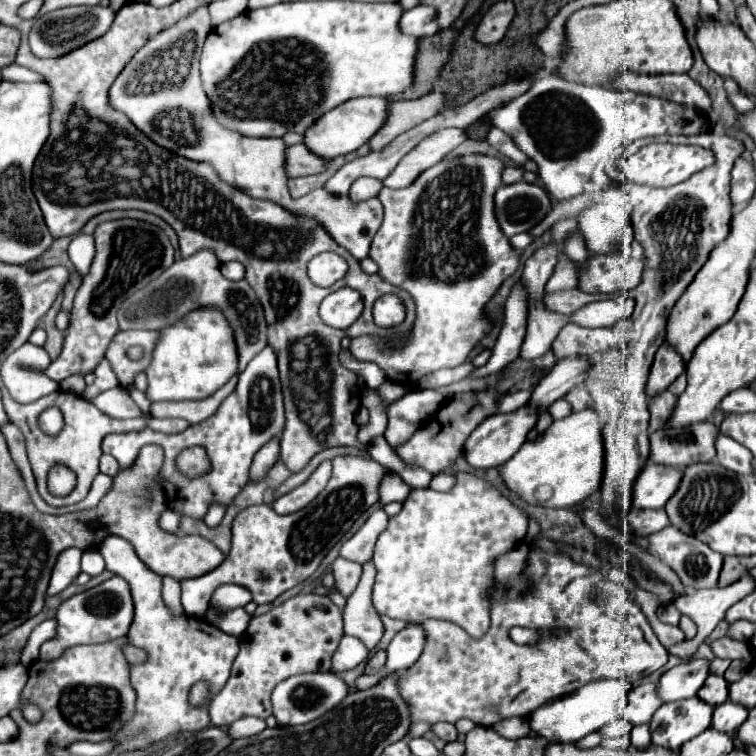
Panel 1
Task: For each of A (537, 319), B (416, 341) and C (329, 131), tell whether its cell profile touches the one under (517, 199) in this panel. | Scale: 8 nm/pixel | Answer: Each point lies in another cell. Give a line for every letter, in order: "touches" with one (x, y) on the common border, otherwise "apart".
A: apart
B: touches (495, 214)
C: apart

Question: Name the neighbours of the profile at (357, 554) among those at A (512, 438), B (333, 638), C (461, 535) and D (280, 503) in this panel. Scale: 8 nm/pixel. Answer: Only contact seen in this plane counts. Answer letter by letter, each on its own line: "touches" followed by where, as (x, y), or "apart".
A: apart
B: apart
C: touches (377, 538)
D: apart

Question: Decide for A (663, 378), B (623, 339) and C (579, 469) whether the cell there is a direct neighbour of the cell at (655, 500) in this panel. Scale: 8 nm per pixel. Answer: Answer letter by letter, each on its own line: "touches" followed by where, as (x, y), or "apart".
A: apart
B: touches (634, 483)
C: apart

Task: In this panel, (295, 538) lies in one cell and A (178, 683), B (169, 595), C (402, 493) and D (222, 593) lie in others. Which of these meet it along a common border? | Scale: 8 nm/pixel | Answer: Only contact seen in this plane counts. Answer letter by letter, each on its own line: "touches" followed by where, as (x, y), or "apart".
A: touches (193, 616)
B: touches (180, 597)
C: touches (379, 486)
D: touches (236, 584)

